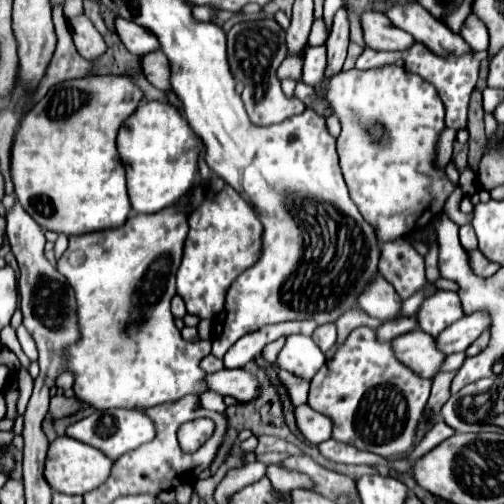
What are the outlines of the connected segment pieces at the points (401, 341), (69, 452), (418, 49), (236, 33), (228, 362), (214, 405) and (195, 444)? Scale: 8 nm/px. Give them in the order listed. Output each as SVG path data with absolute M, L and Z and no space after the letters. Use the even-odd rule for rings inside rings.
M411 330L393 338L391 348L401 364L411 368L415 374L421 374L423 378L435 378L441 362L445 360L445 354L437 350L435 338L423 330Z
M61 436L61 438L55 438L51 444L49 444L49 450L47 450L47 458L45 458L45 480L49 482L49 486L57 492L63 492L63 494L87 494L89 490L95 490L97 486L101 486L101 482L105 482L105 478L109 476L109 470L111 470L113 462L103 454L99 452L97 448L91 448L83 442L77 442L69 436Z
M415 42L407 52L377 52L371 48L365 48L363 54L357 60L357 68L359 70L367 70L367 68L377 68L377 66L387 66L391 58L403 58L405 60L405 68L413 74L419 74L423 80L431 82L443 104L445 104L445 124L447 128L455 128L455 130L463 130L467 128L467 106L469 106L469 96L475 88L477 76L479 76L479 64L481 60L487 58L487 52L473 52L473 54L463 54L463 56L449 56L449 58L439 58L433 52L418 42Z
M275 18L237 22L227 32L229 68L245 84L241 98L243 98L249 118L259 126L281 122L281 120L285 120L293 114L301 114L305 110L305 104L301 100L287 98L281 90L281 82L277 78L277 68L285 56L287 56L285 30L277 24Z
M295 320L295 322L281 322L281 324L269 324L261 330L255 330L253 334L247 334L245 338L239 338L225 354L225 368L243 368L247 362L257 358L269 342L289 336L289 334L313 334L317 324L313 320Z
M205 392L205 394L201 394L199 398L201 398L201 406L203 406L203 408L215 410L215 412L223 412L223 410L225 410L225 402L223 402L223 396L221 396L221 394Z
M197 418L191 422L185 422L179 430L177 430L177 440L183 452L195 452L199 450L205 440L213 434L213 420L211 418Z

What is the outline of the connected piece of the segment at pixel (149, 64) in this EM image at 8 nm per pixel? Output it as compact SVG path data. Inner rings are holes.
M153 50L145 56L139 56L141 68L145 78L159 90L169 90L169 60L165 58L165 54L161 50Z

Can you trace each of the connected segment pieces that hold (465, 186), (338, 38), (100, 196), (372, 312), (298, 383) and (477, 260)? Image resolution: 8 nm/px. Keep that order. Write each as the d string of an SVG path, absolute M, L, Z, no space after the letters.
M465 168L465 170L461 172L461 180L459 180L459 186L461 186L463 194L471 196L471 194L477 190L477 186L475 186L475 180L477 180L477 174L475 174L471 168Z
M341 6L333 16L333 28L325 42L327 60L329 60L327 74L335 74L337 70L343 68L347 56L347 44L349 44L349 20L347 20L347 8Z
M91 74L81 80L65 80L55 84L21 116L11 146L11 182L17 200L41 228L71 236L125 224L131 206L125 186L125 170L117 160L115 138L121 122L133 114L141 102L141 96L141 90L125 76Z
M375 274L373 282L363 290L359 298L361 310L377 320L397 318L401 312L401 302L401 296L385 278L381 278L381 274Z
M275 366L275 372L277 372L277 378L279 382L287 388L287 394L293 402L293 406L301 406L301 404L307 404L307 394L309 394L309 380L305 378L299 378L295 374L289 374L287 370L283 368L277 368Z
M469 250L467 256L469 256L469 266L471 266L471 270L473 270L477 276L481 276L481 278L493 276L493 274L499 270L499 266L493 264L493 262L489 262L479 250Z

